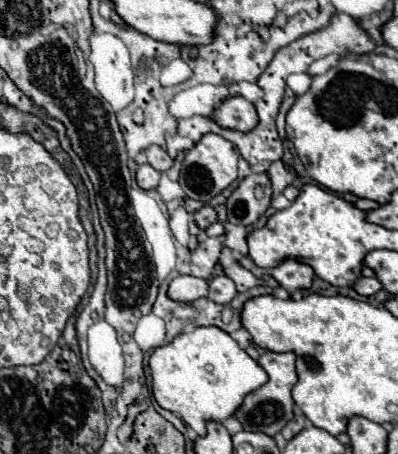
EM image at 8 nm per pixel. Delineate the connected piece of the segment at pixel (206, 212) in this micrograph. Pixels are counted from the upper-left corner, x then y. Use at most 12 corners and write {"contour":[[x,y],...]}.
{"contour":[[203,205],[195,211],[195,223],[207,229],[217,219],[211,205]]}

